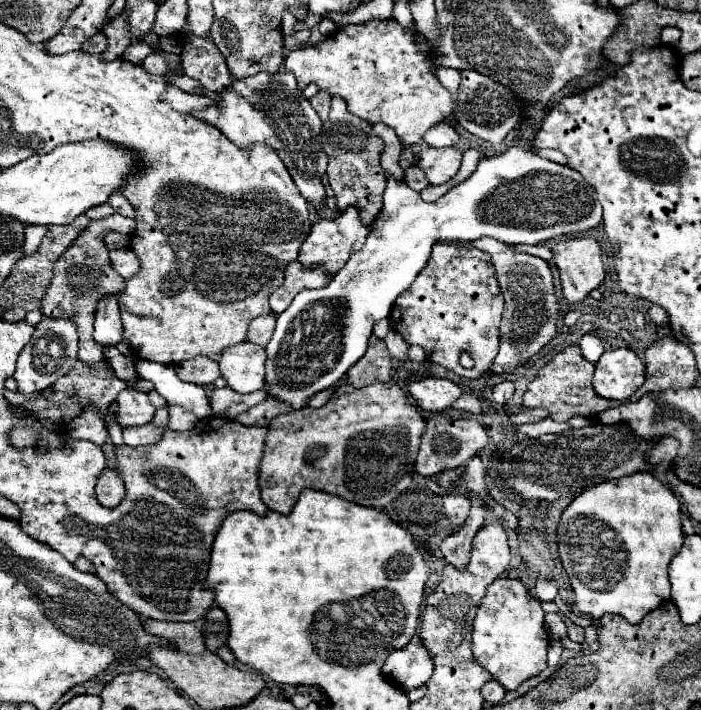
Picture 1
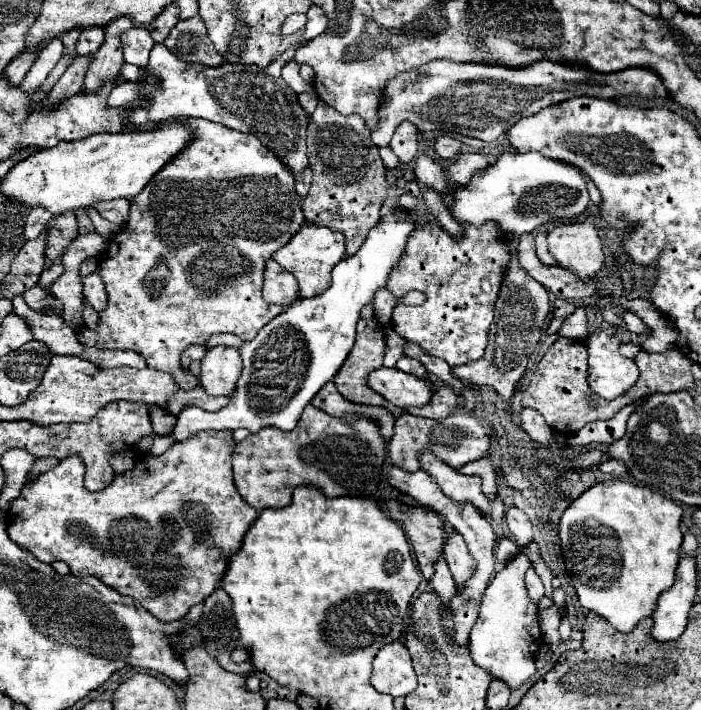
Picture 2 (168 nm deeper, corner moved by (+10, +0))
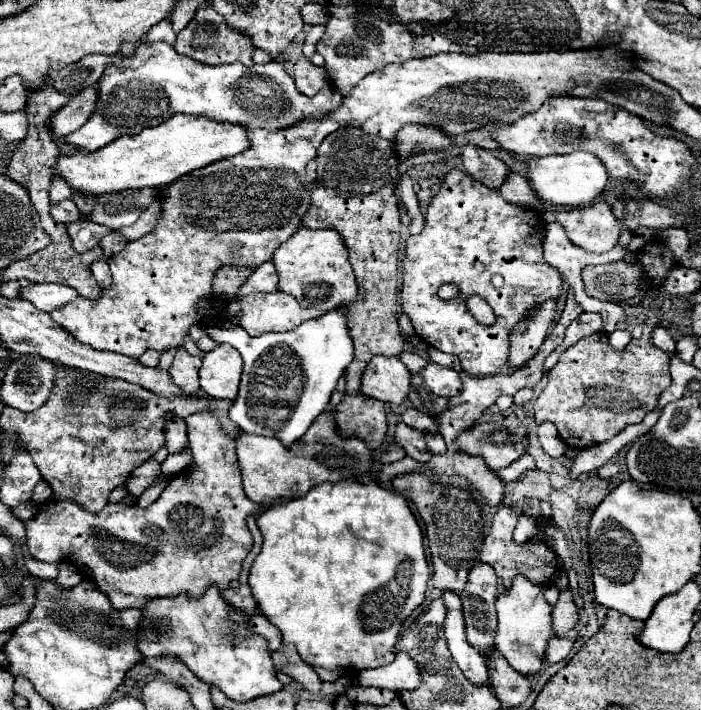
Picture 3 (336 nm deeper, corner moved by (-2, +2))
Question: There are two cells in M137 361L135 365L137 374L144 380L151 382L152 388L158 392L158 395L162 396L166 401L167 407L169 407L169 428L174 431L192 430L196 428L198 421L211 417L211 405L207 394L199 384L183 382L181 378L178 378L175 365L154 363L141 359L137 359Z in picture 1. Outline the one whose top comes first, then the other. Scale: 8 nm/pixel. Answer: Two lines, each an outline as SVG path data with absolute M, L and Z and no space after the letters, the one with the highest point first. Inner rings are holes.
M137 359L136 372L153 385L153 389L166 401L167 407L181 406L195 414L199 420L211 417L209 397L199 384L183 382L176 375L175 365Z
M181 406L169 407L169 423L168 427L174 431L188 431L195 429L199 418L192 412L184 410Z

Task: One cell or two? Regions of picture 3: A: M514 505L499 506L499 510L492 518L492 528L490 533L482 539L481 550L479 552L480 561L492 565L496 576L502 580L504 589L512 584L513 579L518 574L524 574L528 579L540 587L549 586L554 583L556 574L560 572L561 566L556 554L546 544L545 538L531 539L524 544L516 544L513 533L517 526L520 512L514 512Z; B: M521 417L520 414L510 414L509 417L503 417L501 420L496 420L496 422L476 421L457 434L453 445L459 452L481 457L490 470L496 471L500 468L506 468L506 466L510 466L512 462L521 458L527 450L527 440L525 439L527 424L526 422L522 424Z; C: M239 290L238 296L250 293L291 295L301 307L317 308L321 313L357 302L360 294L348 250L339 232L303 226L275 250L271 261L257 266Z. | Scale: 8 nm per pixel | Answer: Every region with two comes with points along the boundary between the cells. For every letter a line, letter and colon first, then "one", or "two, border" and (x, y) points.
A: one
B: one
C: two, border (271, 260), (277, 272), (278, 290), (280, 293)

